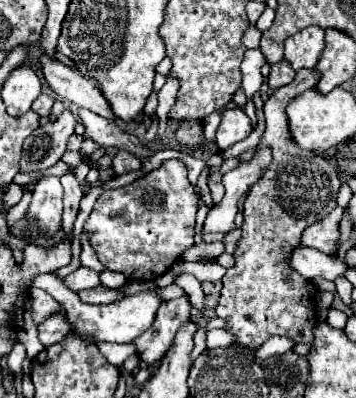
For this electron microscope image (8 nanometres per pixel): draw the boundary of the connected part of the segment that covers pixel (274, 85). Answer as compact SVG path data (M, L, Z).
M281 61L279 65L271 65L269 87L271 87L271 89L279 89L279 87L291 83L293 77L295 77L295 71L291 69L291 65L287 65L287 61Z

